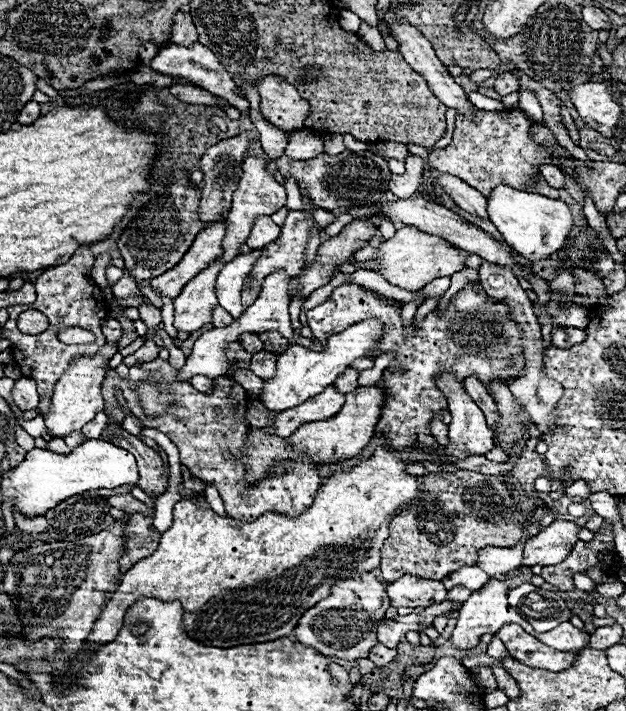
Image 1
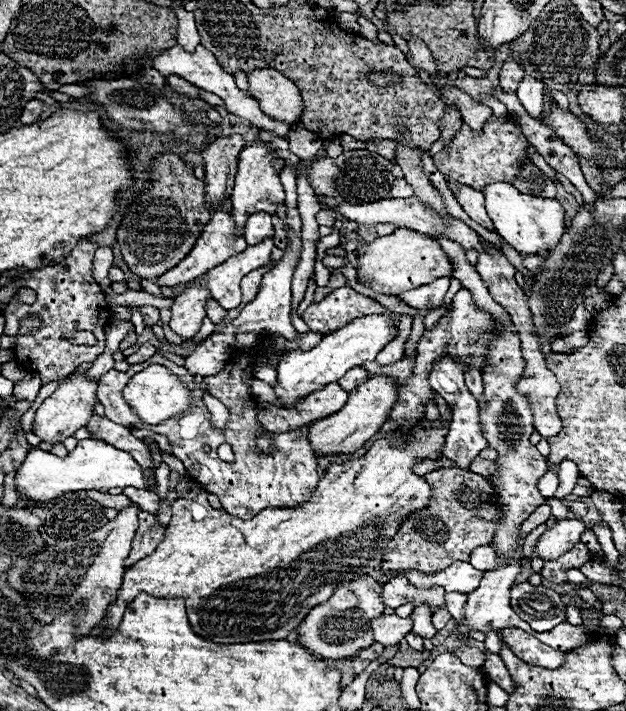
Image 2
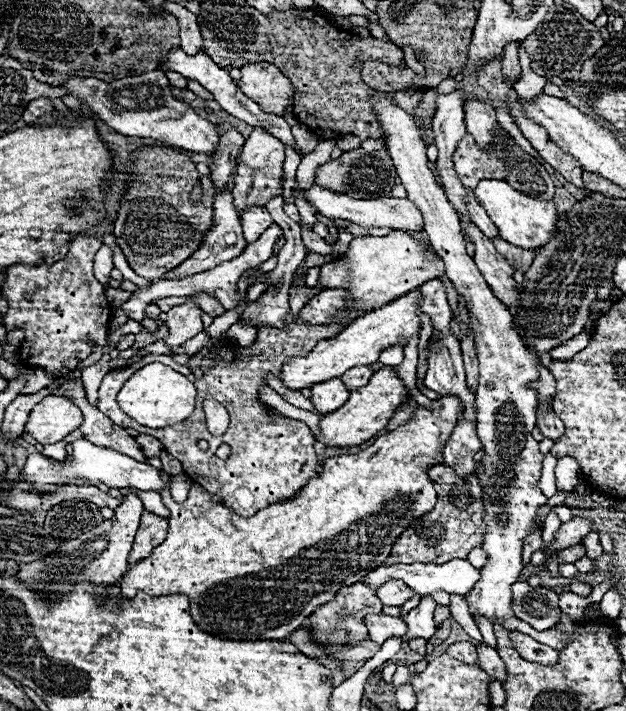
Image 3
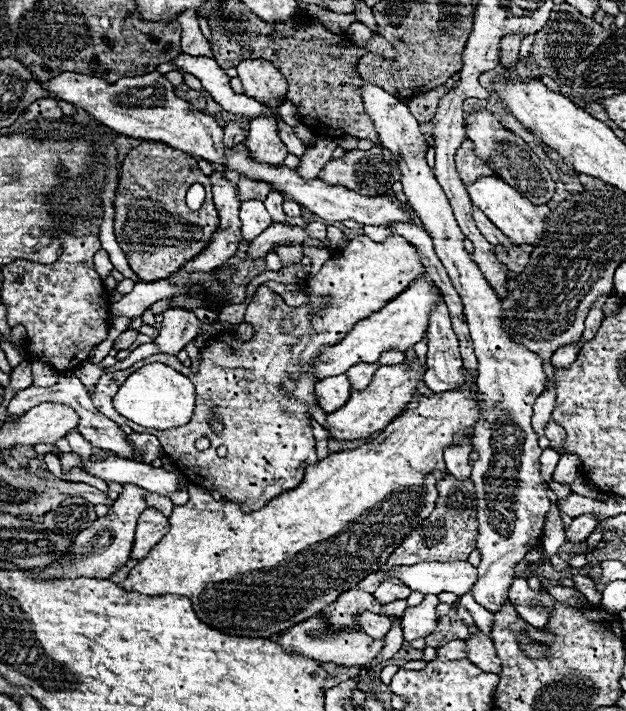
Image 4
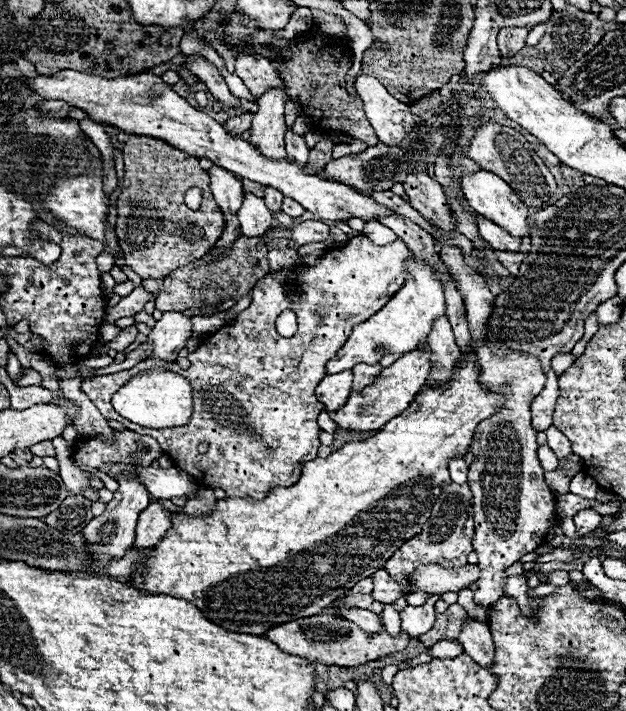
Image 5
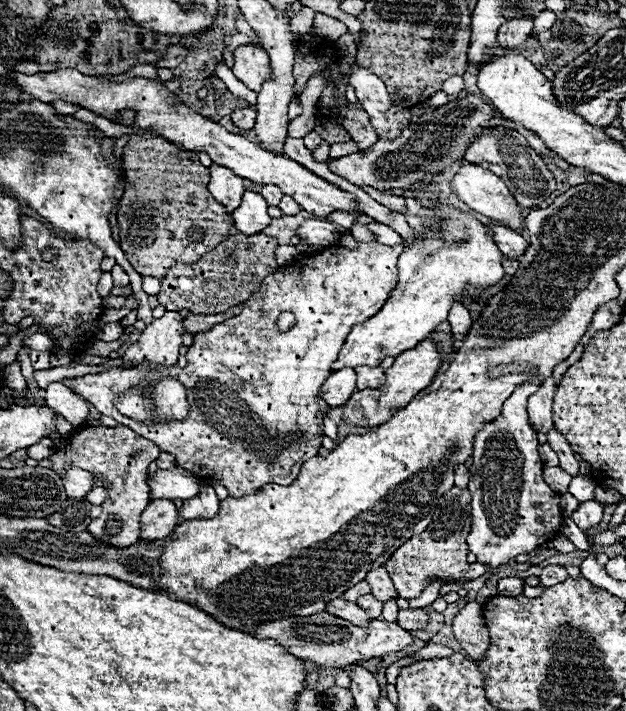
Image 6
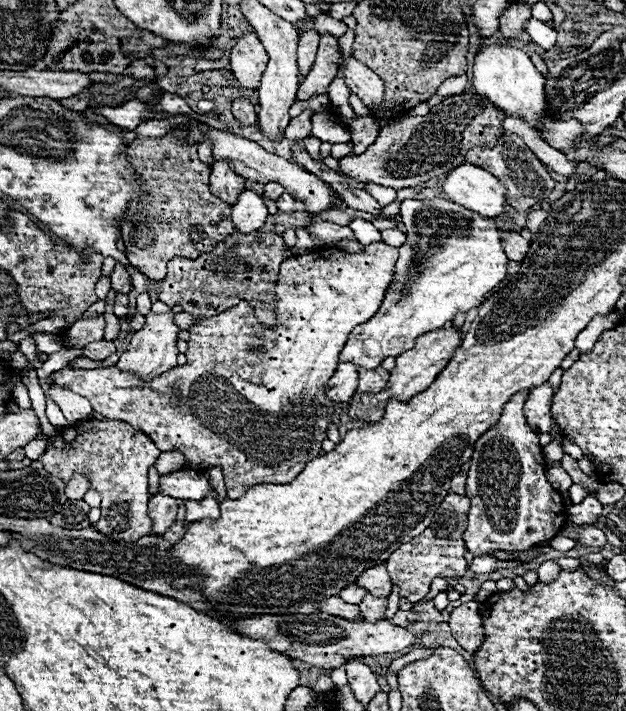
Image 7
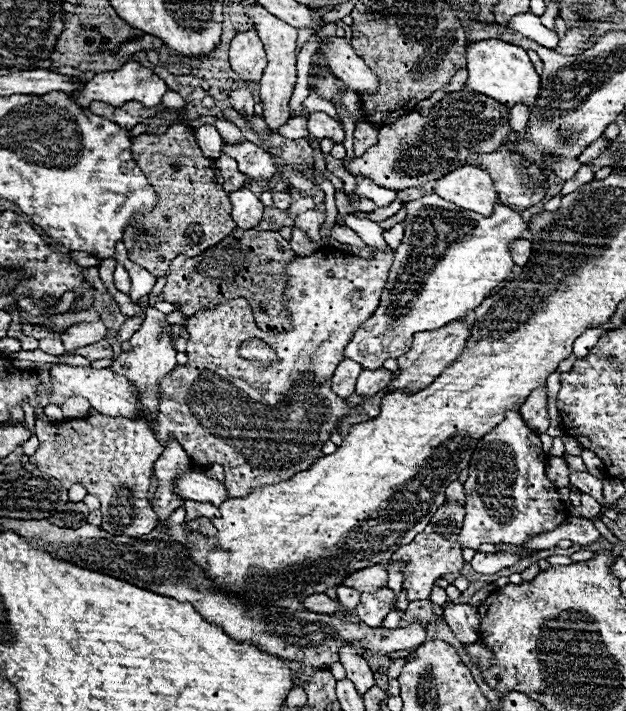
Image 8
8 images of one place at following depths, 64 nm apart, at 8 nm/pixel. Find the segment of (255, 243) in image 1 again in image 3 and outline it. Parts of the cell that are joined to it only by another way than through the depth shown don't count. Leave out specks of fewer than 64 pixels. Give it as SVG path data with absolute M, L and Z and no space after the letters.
M258 206L248 208L248 210L242 214L242 228L244 228L244 238L246 238L246 242L250 244L250 242L258 240L258 238L262 236L262 232L264 232L266 228L270 228L272 222L274 222L274 220L272 220L272 216L266 212L266 208L258 208Z

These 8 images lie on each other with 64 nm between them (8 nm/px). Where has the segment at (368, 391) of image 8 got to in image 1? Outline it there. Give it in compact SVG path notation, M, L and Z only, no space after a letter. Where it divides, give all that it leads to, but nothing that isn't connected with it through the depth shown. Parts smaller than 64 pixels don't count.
M346 368L332 384L338 392L346 394L346 392L352 392L356 386L358 386L358 372L352 370L352 368Z

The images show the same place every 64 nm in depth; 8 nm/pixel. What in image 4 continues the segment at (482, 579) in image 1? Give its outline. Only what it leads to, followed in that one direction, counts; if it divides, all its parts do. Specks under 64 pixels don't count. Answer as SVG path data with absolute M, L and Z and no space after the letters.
M418 562L414 566L396 566L390 570L378 570L366 576L358 586L366 588L366 592L374 592L386 578L402 580L410 590L420 594L438 594L438 592L452 592L456 596L464 596L470 592L474 582L478 580L478 570L470 562Z

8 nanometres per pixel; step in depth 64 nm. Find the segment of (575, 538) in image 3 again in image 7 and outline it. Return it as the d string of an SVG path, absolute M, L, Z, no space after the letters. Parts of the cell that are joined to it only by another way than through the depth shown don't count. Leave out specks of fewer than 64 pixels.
M588 496L580 504L568 508L568 520L578 524L578 526L596 524L600 514L602 514L602 504L594 496Z

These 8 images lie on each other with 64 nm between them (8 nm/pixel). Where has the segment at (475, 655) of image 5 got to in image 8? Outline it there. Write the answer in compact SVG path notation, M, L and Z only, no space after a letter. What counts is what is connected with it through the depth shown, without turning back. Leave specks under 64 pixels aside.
M470 604L444 606L444 620L464 646L480 642L480 618L476 606Z

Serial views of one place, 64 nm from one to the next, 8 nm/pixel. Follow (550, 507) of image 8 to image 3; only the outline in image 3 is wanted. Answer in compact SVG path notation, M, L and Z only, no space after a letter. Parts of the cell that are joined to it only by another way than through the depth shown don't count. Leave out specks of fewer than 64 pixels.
M376 92L372 104L374 112L382 122L382 128L386 130L384 140L392 162L402 178L402 184L406 186L410 200L418 204L426 220L424 232L428 234L428 240L438 252L438 256L442 256L446 264L446 276L456 286L456 292L466 296L474 320L474 344L480 360L480 388L476 390L476 430L486 452L486 456L482 458L484 472L476 476L480 478L480 484L484 488L484 522L488 524L482 548L490 558L488 564L480 570L482 576L478 584L466 596L470 614L480 614L484 618L490 618L494 624L500 624L508 630L526 632L534 640L562 650L568 642L564 632L560 632L558 628L538 632L524 620L516 618L510 608L510 586L518 580L522 570L522 542L530 532L538 528L532 526L532 522L536 520L536 510L548 502L548 498L538 488L544 454L538 450L538 442L532 438L532 428L536 422L536 392L532 388L526 388L528 382L538 380L538 358L528 354L522 338L518 336L512 324L508 308L492 294L490 286L478 272L474 260L466 254L466 242L460 234L458 214L454 212L444 190L436 184L432 172L426 166L426 144L420 140L412 116L406 114L402 108L394 106L390 100L386 100L380 92Z

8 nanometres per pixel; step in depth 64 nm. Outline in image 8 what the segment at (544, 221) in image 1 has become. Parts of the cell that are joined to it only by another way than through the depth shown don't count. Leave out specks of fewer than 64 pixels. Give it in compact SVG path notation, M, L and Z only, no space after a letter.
M468 164L442 176L436 182L434 192L452 204L482 216L490 216L494 212L494 204L500 202L490 174Z

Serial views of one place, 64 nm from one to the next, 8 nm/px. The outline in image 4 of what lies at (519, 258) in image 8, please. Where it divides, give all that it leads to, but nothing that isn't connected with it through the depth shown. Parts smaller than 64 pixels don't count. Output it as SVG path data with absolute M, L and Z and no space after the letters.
M472 208L472 216L474 216L474 222L476 222L476 226L480 228L480 232L486 236L486 240L490 242L490 244L504 244L504 246L514 246L488 218L486 218L486 214L480 210L480 208Z

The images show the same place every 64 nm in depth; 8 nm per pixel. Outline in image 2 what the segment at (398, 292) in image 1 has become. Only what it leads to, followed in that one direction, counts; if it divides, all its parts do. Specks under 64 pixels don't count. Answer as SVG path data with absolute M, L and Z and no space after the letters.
M438 278L416 290L400 292L400 294L396 294L396 298L400 298L404 304L408 304L412 308L430 308L430 302L440 302L444 298L448 286L450 286L450 278Z

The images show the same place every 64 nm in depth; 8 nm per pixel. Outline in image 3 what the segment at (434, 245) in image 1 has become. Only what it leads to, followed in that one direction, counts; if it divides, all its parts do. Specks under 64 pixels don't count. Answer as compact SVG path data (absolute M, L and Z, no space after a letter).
M392 230L390 234L378 238L354 238L344 258L322 266L320 290L346 288L348 296L356 298L358 310L368 312L374 306L380 308L382 304L388 304L390 300L396 300L398 296L408 294L410 290L416 290L428 280L444 276L444 272L446 266L442 258L434 252L428 242L420 242L404 230Z

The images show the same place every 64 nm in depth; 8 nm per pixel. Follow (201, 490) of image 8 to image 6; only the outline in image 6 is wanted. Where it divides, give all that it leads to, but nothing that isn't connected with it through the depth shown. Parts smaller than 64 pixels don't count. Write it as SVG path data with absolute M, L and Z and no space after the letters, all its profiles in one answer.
M170 468L158 470L156 474L148 474L148 486L154 500L188 500L198 496L202 482L200 478L182 468Z

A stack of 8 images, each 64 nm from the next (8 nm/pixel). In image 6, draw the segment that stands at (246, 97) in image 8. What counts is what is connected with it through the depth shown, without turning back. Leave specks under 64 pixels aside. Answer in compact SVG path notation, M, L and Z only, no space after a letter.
M242 108L232 112L232 124L238 126L240 130L250 130L254 126L254 118L256 118L254 108Z

